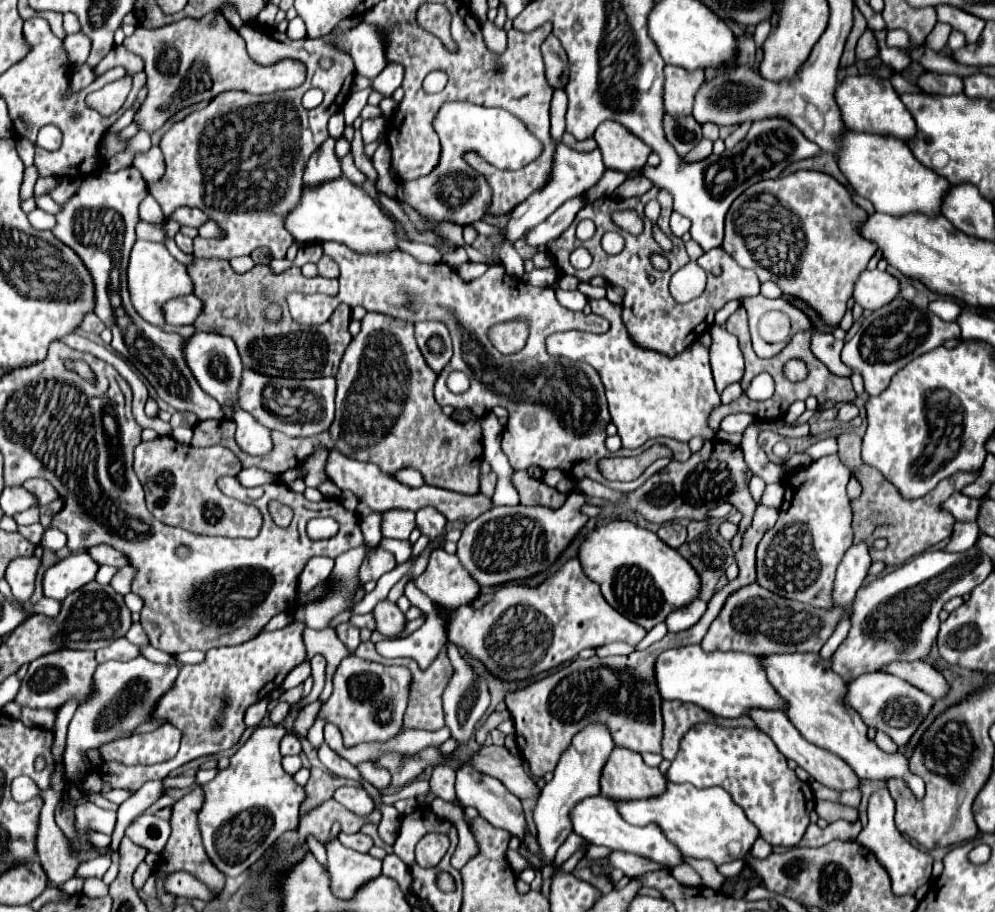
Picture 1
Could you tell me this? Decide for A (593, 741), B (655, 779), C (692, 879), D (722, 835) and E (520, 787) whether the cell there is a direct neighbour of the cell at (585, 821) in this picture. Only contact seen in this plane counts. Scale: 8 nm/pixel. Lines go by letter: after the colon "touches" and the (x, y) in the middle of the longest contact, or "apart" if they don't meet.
A: touches (574, 807)
B: touches (607, 797)
C: touches (677, 866)
D: touches (647, 824)
E: apart

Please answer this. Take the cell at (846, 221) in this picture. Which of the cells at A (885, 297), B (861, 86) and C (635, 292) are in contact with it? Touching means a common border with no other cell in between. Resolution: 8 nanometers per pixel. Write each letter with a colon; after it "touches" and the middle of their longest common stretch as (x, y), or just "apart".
A: touches (857, 280)
B: apart
C: touches (740, 265)

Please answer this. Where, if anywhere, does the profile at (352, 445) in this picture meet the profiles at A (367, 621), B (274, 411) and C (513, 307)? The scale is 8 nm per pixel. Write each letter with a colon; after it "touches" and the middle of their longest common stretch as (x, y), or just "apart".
A: apart
B: touches (335, 403)
C: touches (391, 316)

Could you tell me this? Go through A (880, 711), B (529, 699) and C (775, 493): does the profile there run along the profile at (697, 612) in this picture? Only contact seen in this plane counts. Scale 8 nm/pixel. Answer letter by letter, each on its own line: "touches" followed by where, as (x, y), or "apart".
A: apart
B: touches (692, 625)
C: apart

